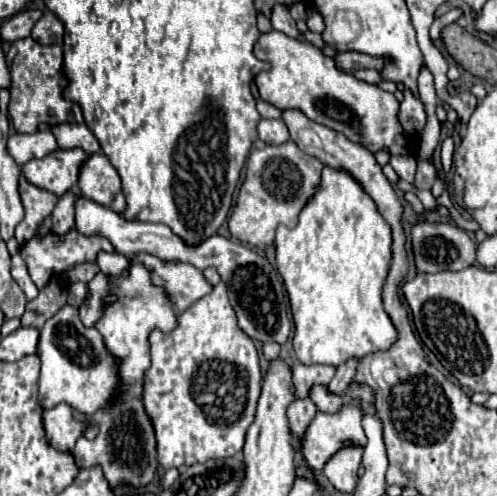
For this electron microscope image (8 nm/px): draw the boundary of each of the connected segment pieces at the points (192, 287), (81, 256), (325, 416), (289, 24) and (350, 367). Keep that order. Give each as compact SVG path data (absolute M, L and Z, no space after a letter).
M138 253L134 257L140 257L140 261L152 269L152 281L156 281L156 285L164 285L164 289L168 289L168 297L172 297L172 305L176 305L178 313L212 293L212 283L194 265L162 261L150 253Z
M72 229L68 235L64 237L56 237L52 233L48 233L44 239L40 239L38 235L32 237L32 241L28 241L20 255L22 259L26 261L28 265L28 271L32 275L32 281L42 289L48 279L54 275L54 273L66 273L68 267L76 265L76 263L84 263L84 261L96 261L96 255L100 251L108 251L108 253L114 253L112 245L108 245L108 241L104 241L104 237L84 237L82 233L76 233L76 229Z
M344 403L336 413L318 413L304 437L304 457L314 471L322 471L326 461L348 445L366 445L362 429L362 411L356 405Z
M276 3L276 5L272 7L270 21L272 21L272 27L274 27L276 31L282 31L282 33L286 33L286 35L290 35L290 37L296 37L296 39L304 39L302 33L298 31L298 27L296 27L296 21L290 17L290 13L288 13L288 9L286 9L284 5L278 5L278 3Z
M348 361L348 365L340 365L336 369L336 375L334 379L328 383L328 391L330 393L336 393L340 397L344 397L348 393L348 387L350 383L354 381L354 375L356 375L356 361Z

